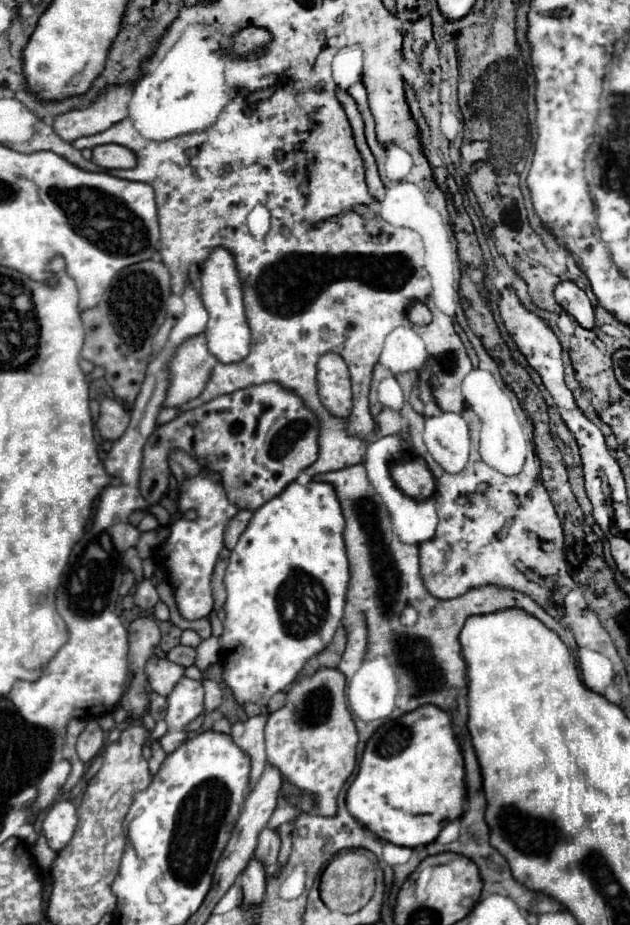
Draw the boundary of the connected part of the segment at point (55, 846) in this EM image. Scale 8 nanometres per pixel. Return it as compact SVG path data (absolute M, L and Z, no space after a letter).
M60 800L54 802L46 814L44 814L44 822L42 822L42 832L48 840L48 846L52 850L62 850L76 828L76 806L70 800Z

